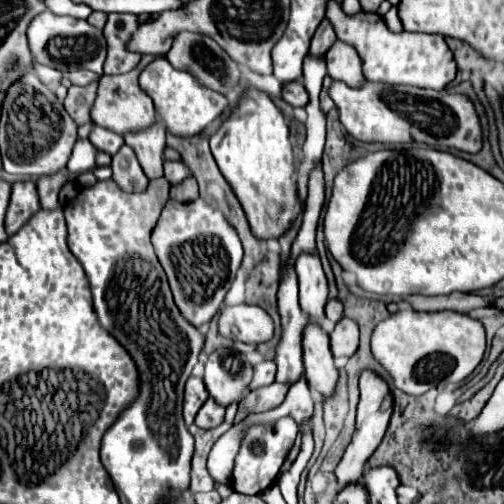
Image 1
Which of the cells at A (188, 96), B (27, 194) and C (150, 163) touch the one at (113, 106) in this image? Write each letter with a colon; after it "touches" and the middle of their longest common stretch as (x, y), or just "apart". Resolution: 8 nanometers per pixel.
A: touches (150, 99)
B: apart
C: touches (142, 129)

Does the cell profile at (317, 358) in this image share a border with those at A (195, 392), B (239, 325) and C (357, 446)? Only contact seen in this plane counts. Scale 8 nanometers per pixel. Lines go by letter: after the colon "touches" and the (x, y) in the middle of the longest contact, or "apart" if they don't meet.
A: apart
B: apart
C: apart

